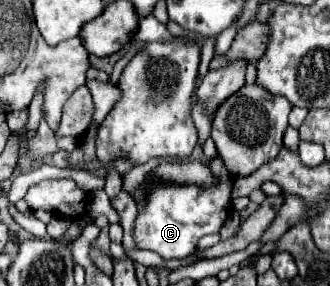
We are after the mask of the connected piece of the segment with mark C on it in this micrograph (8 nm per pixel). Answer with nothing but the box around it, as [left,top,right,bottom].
[136,158,232,260]

